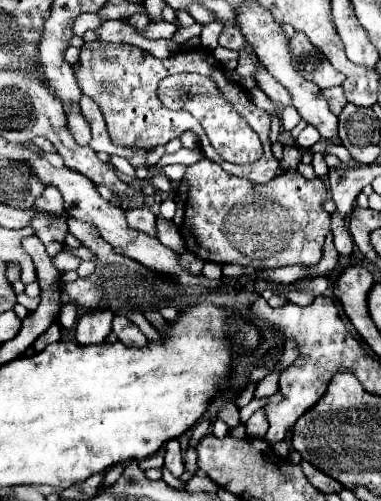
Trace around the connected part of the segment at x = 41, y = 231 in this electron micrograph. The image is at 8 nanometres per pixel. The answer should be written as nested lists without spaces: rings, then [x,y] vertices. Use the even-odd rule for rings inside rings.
[[[43,215],[37,217],[31,227],[35,229],[35,235],[43,241],[43,245],[47,247],[47,253],[49,257],[55,257],[61,247],[63,247],[63,237],[69,233],[67,231],[67,225],[63,223],[63,219],[59,223],[49,223]]]

